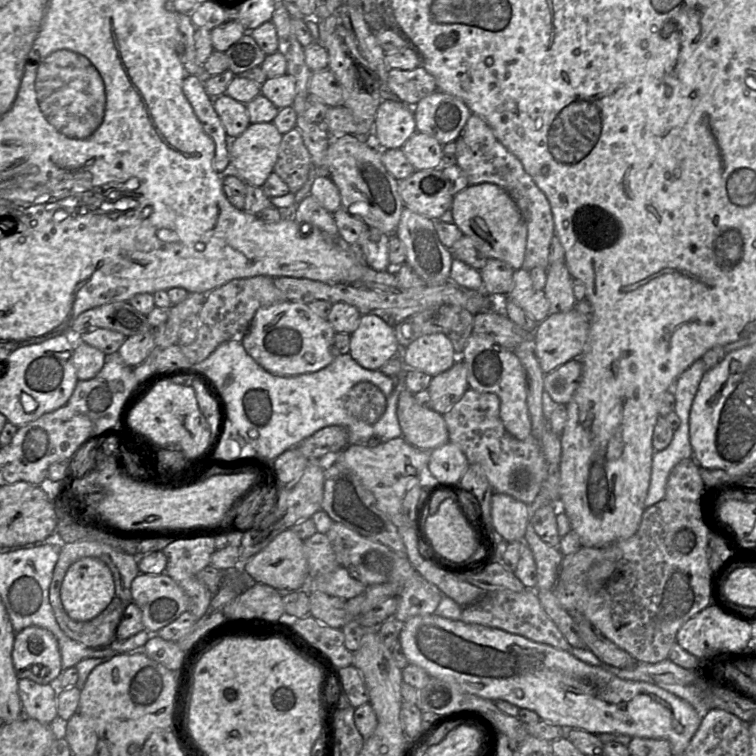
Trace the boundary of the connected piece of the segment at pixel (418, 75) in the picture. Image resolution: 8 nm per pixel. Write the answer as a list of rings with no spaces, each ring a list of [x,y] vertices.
[[[419,66],[409,71],[390,69],[387,76],[387,89],[400,102],[414,107],[438,88],[434,77]]]

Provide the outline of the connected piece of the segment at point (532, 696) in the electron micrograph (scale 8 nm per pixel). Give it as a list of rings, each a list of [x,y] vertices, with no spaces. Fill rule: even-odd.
[[[435,614],[419,615],[414,616],[405,623],[401,624],[399,645],[402,649],[403,654],[408,660],[408,663],[415,664],[423,668],[430,677],[444,681],[451,685],[452,688],[456,688],[466,693],[474,694],[482,698],[490,699],[492,701],[496,701],[499,699],[506,700],[518,706],[519,708],[532,710],[536,712],[542,720],[550,724],[563,727],[567,730],[582,729],[596,735],[601,733],[613,733],[628,734],[631,737],[666,739],[671,743],[672,754],[678,755],[687,748],[692,737],[694,736],[702,722],[702,717],[698,714],[698,712],[690,703],[665,689],[662,689],[656,685],[647,682],[621,679],[616,675],[603,670],[600,667],[591,666],[578,660],[569,652],[557,649],[548,644],[532,641],[524,636],[512,634],[501,629],[491,628],[480,624],[465,623],[461,620],[451,620]]]

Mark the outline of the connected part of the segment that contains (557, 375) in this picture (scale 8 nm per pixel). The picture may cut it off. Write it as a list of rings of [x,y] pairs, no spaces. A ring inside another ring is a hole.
[[[570,360],[544,376],[544,390],[554,402],[567,405],[579,385],[581,375],[581,360]]]

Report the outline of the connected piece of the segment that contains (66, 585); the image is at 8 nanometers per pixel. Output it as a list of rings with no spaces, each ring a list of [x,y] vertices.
[[[82,558],[68,569],[61,587],[61,601],[68,616],[87,622],[99,616],[115,597],[115,582],[110,568],[100,559]]]

